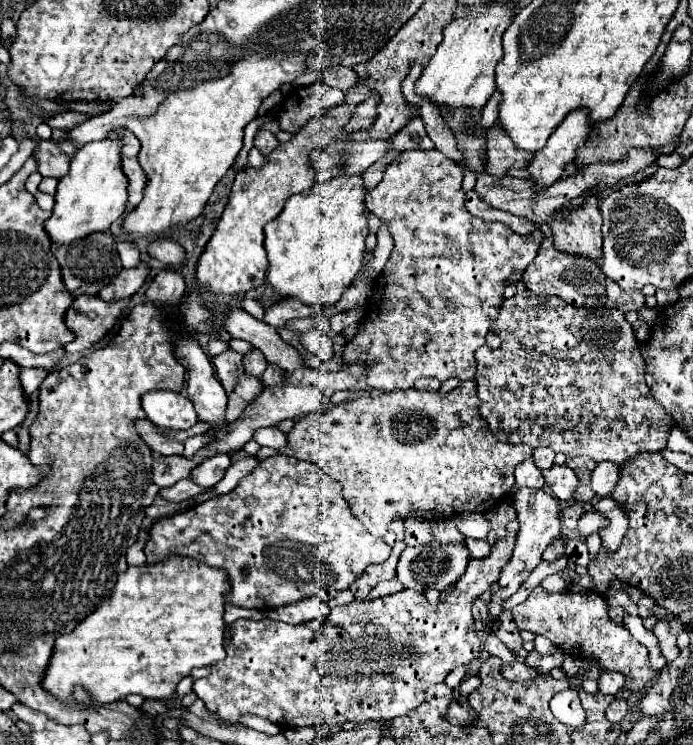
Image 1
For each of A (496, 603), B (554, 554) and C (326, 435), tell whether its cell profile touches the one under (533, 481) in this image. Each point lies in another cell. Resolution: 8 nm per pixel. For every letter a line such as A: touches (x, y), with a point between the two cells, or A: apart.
A: touches (529, 488)
B: apart
C: touches (514, 477)

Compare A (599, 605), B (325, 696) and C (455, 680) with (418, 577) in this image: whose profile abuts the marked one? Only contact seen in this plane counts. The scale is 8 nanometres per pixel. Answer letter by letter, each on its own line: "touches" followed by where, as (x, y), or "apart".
A: apart
B: touches (463, 573)
C: apart

